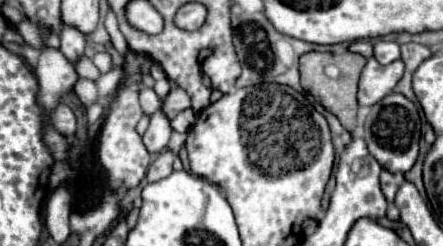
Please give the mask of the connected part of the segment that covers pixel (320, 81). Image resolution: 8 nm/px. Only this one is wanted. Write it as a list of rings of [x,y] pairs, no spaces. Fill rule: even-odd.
[[[309,51],[301,57],[299,61],[299,73],[301,73],[301,87],[311,93],[315,97],[315,101],[319,101],[329,113],[333,113],[341,125],[353,133],[355,129],[355,113],[357,113],[357,81],[359,81],[359,73],[365,67],[367,59],[359,53],[351,53],[345,51],[339,57],[333,53],[317,53],[317,51]],[[327,65],[337,65],[339,67],[339,77],[337,79],[329,79],[325,75],[325,67]]]

